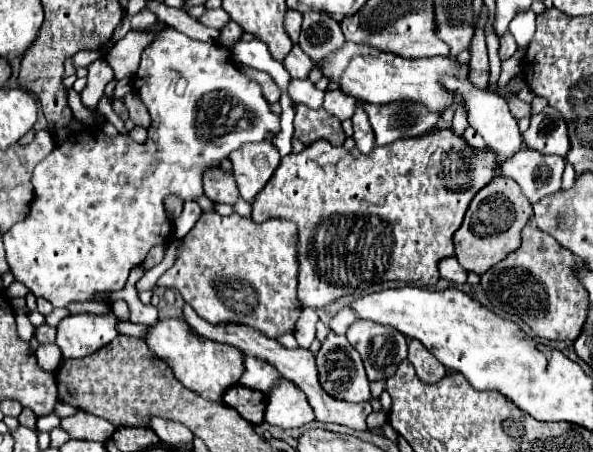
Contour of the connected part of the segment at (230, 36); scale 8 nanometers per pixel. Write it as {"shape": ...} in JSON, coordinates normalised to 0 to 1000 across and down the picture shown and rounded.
{"shape":[[[384,46],[384,55],[371,69],[371,86],[368,86],[368,95],[374,95],[374,100],[395,100],[401,86],[405,86],[405,77],[408,77],[408,60],[401,60],[395,46]]]}

